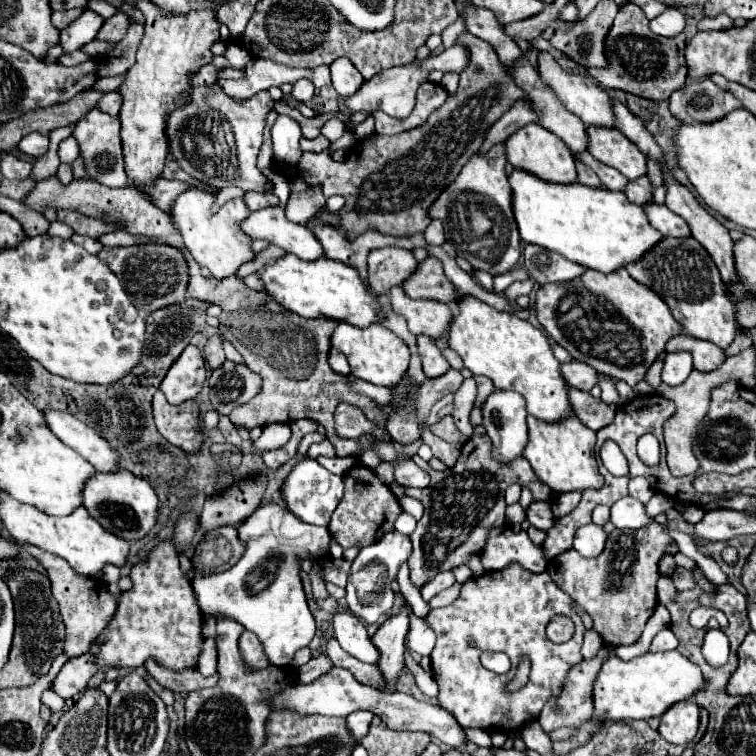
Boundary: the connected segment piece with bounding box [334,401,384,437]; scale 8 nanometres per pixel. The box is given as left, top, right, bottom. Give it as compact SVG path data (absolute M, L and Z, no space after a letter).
M340 403L334 411L334 421L336 421L336 433L340 437L360 437L366 433L384 433L382 429L376 429L376 425L368 425L368 419L360 409L348 403Z

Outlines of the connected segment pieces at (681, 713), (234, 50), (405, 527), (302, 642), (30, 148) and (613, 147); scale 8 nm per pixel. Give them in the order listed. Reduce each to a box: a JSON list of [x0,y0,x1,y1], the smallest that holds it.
[[660,701,700,745],[226,43,252,69],[394,513,416,535],[192,503,330,667],[18,133,48,157],[588,127,646,181]]

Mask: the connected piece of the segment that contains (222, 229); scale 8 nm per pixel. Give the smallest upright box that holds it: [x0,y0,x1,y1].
[172,189,256,279]

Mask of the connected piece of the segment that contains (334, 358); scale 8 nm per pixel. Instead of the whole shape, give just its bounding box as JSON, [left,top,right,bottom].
[330,349,350,375]

